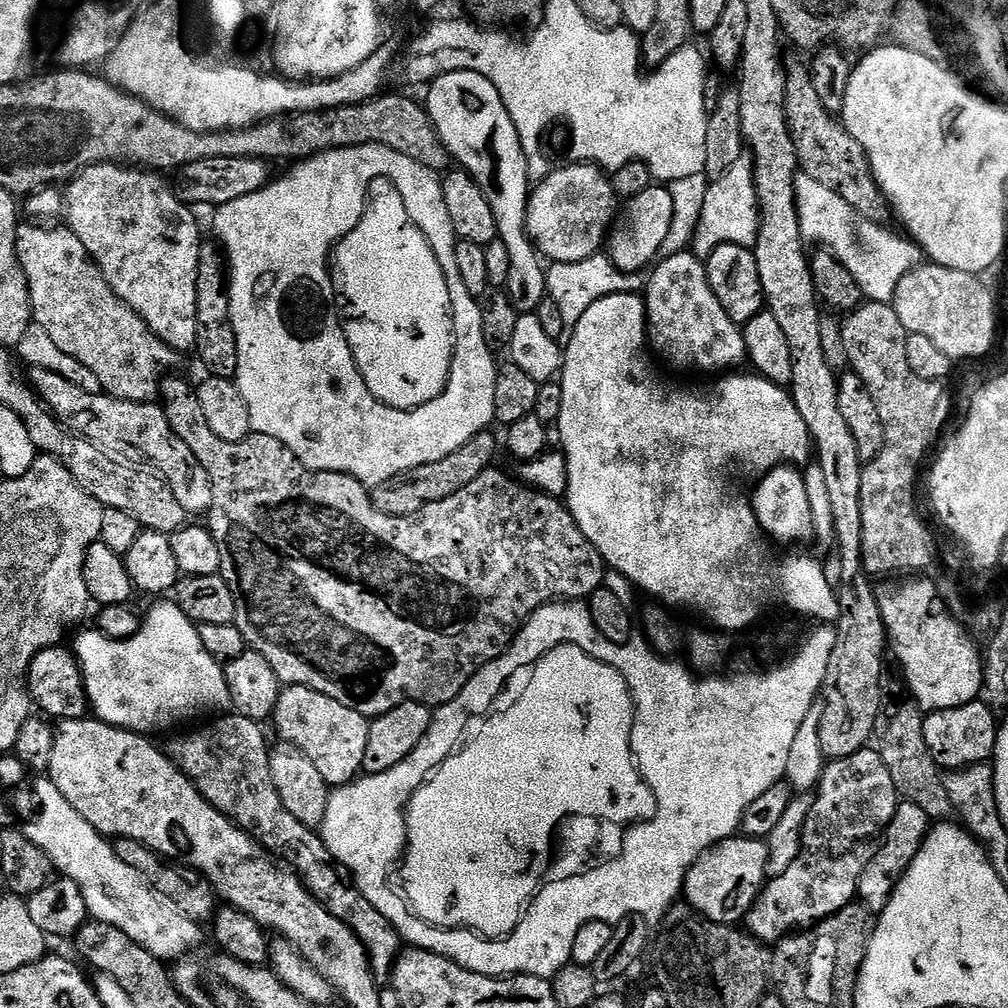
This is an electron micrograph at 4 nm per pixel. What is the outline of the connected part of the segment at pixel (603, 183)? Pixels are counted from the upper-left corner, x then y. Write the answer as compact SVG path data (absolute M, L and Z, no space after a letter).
M568 162L565 168L559 168L549 172L544 180L539 181L531 189L524 225L528 231L528 237L532 240L532 245L545 261L582 262L584 259L597 255L605 247L606 237L614 223L614 217L617 215L618 197L612 189L609 173L603 168L597 168L595 164Z

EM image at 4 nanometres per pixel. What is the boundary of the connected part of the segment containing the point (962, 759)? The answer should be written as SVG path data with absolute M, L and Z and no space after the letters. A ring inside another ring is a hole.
M980 698L971 700L966 706L954 706L950 710L929 712L924 717L926 746L930 746L930 754L944 770L989 763L996 752L997 731L997 713Z

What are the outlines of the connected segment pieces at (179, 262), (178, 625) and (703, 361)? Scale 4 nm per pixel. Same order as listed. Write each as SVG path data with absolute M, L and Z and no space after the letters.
M91 164L67 181L62 192L62 212L68 215L66 227L86 246L88 256L100 267L114 294L140 315L153 336L184 354L196 346L196 283L202 237L195 218L188 213L189 205L183 204L169 181L167 184L164 180L163 175L136 166Z
M164 598L153 604L156 605L149 610L148 617L143 617L139 630L129 640L111 640L99 630L91 630L92 632L82 633L76 640L76 648L74 647L74 655L84 676L88 703L95 719L115 728L141 734L152 734L155 728L180 724L183 720L192 720L207 712L219 713L232 703L224 677L224 665L206 654L206 646L202 646L202 638L198 638L197 625L186 614L182 614L180 607L171 599Z
M687 250L666 258L651 269L647 287L642 292L646 340L653 353L656 351L676 368L724 374L739 369L736 367L745 363L748 351L741 325L733 322L730 314L722 310L722 302L714 298L704 265L705 261Z

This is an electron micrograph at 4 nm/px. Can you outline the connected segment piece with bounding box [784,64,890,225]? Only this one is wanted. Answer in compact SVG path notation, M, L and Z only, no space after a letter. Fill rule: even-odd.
M800 64L794 65L787 73L787 78L784 105L788 129L794 138L794 146L800 159L799 171L814 178L814 182L822 182L822 186L834 190L838 198L846 198L846 202L850 202L852 209L863 220L887 225L888 216L890 220L890 205L874 178L866 150L848 133L843 123L822 106L814 90L812 72L807 67L804 69Z

